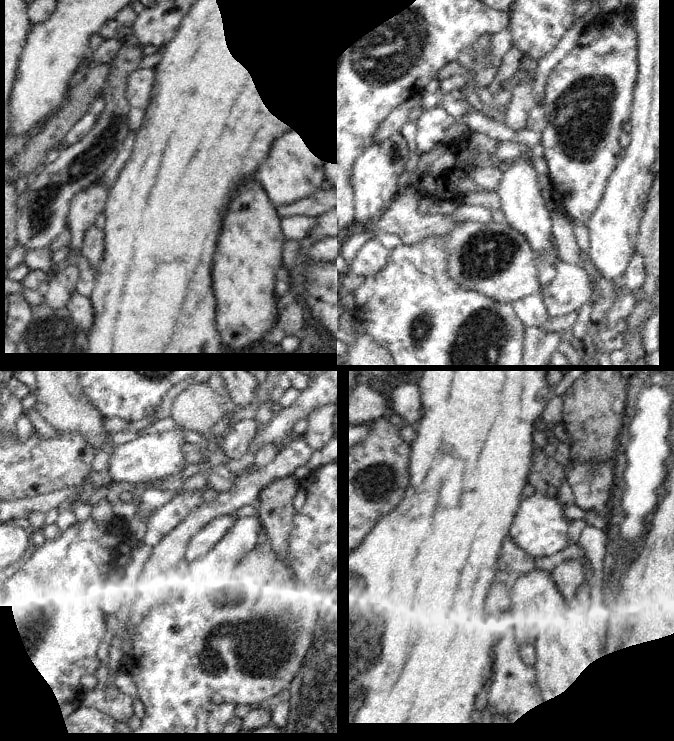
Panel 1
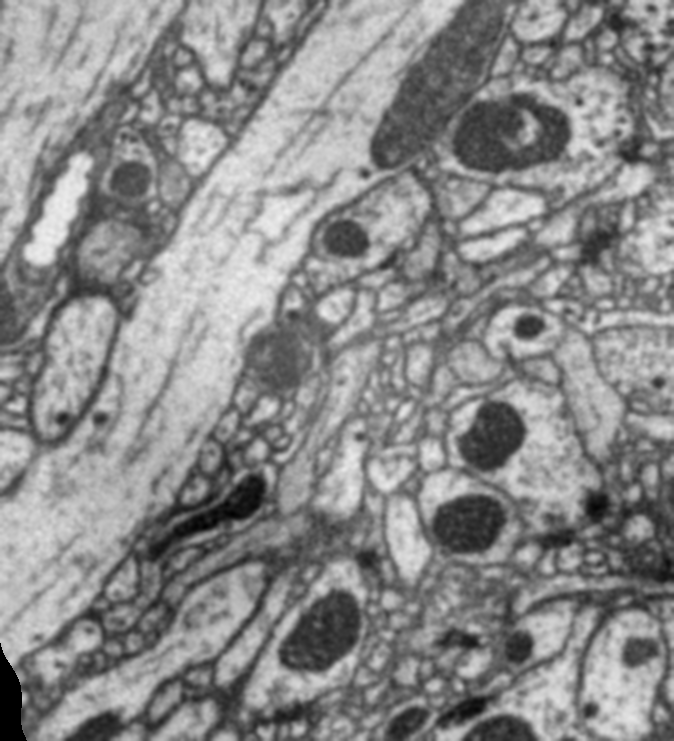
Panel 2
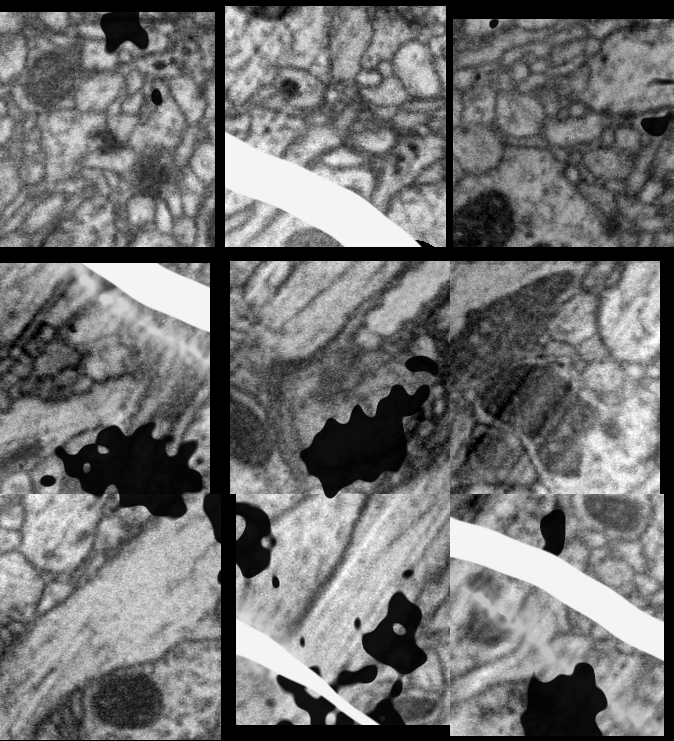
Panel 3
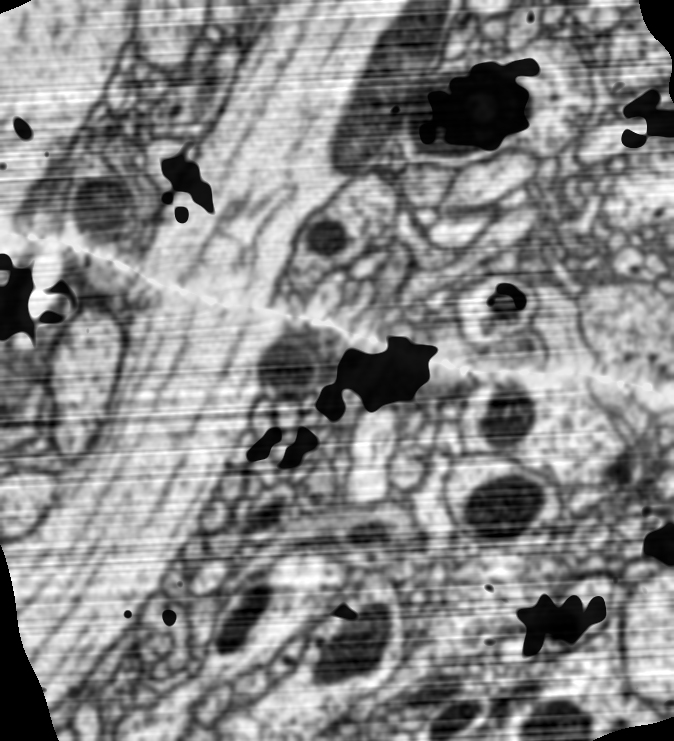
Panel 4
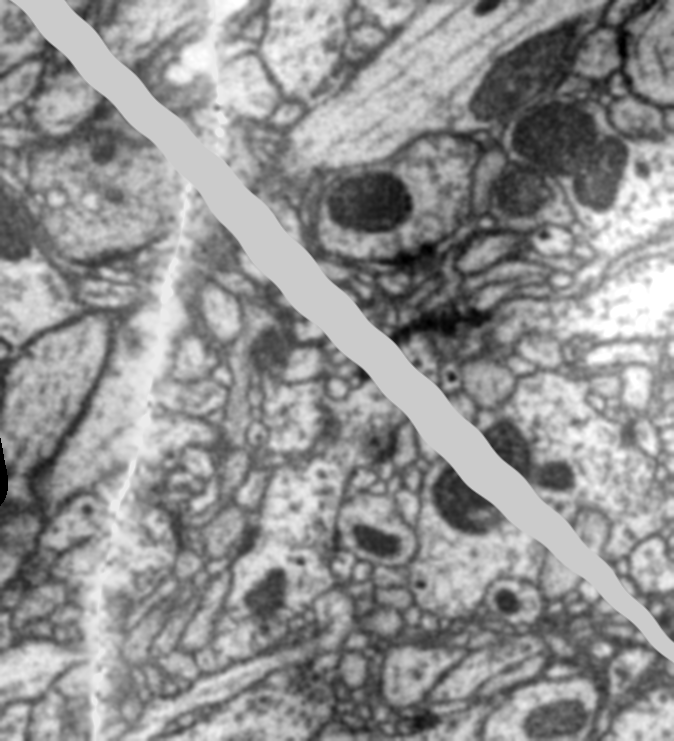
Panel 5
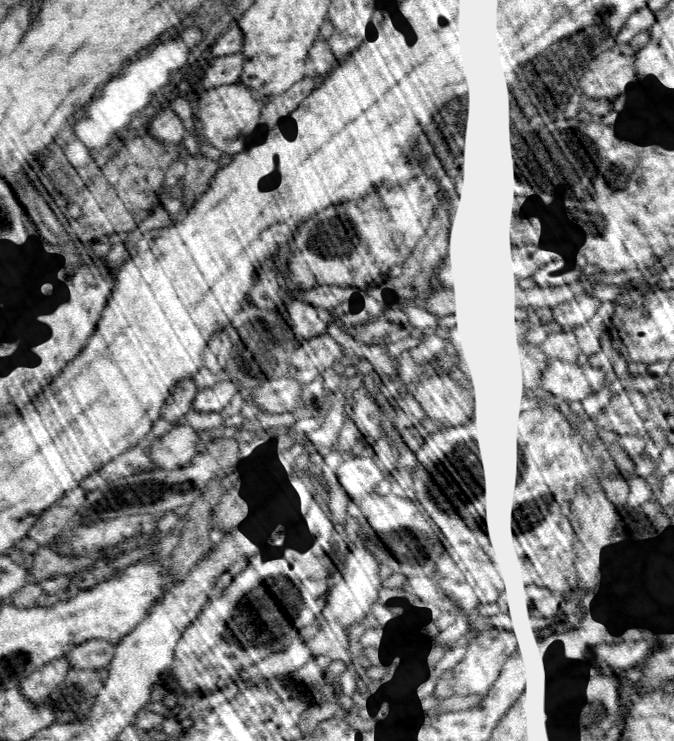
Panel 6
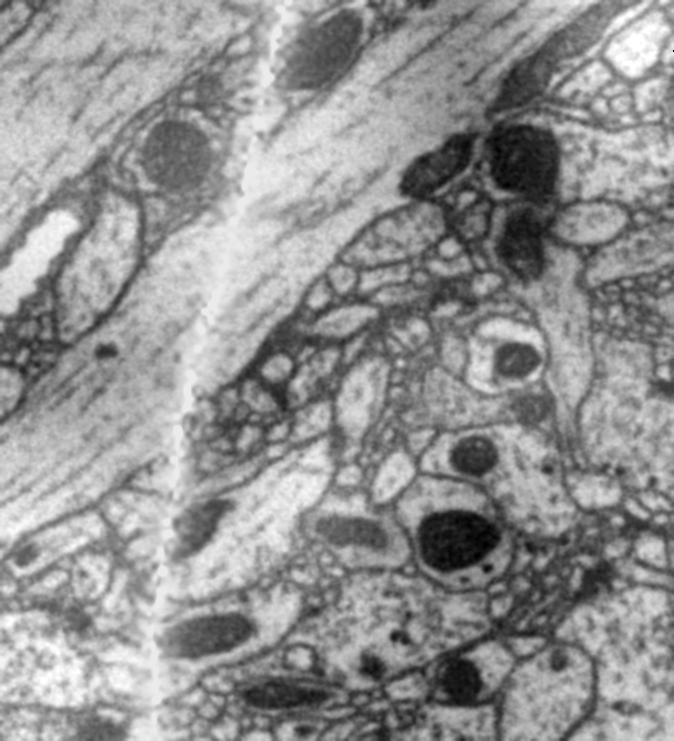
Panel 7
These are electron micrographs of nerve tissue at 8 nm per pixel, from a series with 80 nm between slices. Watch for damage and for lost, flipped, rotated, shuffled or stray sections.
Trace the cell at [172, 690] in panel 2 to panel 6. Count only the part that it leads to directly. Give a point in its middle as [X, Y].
[36, 688]

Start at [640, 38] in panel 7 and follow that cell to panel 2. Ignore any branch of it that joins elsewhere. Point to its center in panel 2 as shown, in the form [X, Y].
[540, 19]

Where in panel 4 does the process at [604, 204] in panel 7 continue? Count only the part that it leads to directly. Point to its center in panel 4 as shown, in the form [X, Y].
[478, 184]

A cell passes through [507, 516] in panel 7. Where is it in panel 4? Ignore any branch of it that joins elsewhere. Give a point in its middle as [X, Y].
[543, 416]

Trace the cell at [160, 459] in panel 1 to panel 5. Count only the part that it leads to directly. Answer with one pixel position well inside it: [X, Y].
[618, 353]

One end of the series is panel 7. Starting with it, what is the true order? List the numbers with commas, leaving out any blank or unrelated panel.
7, 4, 2, 1, 6, 3, 5

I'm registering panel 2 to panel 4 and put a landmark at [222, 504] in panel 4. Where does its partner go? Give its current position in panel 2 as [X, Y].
[198, 486]

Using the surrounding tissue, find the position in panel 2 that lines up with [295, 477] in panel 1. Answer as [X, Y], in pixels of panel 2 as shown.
[400, 269]

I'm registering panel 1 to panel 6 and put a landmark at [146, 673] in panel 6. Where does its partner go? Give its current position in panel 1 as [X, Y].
[646, 19]

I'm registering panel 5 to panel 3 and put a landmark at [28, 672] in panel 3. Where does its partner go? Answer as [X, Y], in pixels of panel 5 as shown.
[274, 176]

